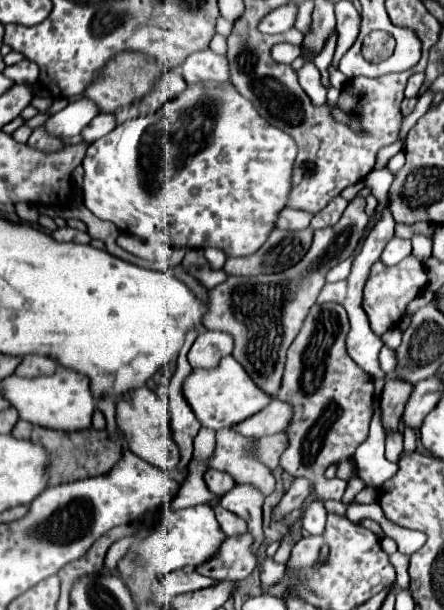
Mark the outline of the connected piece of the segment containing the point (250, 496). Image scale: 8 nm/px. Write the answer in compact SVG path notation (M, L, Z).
M236 485L232 491L228 491L220 505L234 515L242 517L248 523L248 531L254 537L252 551L258 557L260 555L260 545L264 543L264 531L262 531L262 503L264 497L262 493L252 487L252 485Z

